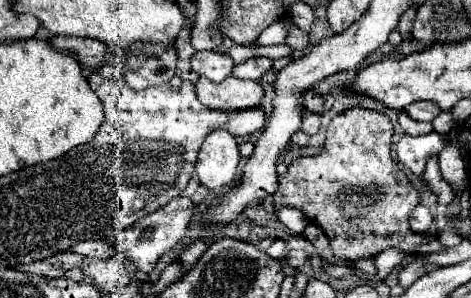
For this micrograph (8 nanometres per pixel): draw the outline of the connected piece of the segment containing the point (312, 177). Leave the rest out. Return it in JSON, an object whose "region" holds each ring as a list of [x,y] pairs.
{"region":[[[362,108],[336,114],[328,126],[322,152],[296,158],[286,176],[280,176],[274,212],[284,206],[302,210],[312,224],[324,230],[338,260],[372,258],[390,248],[386,244],[390,236],[412,236],[408,218],[420,196],[390,158],[390,142],[392,124],[388,116]]]}

